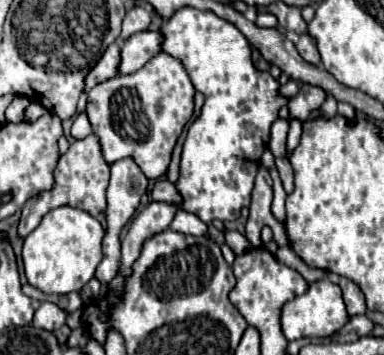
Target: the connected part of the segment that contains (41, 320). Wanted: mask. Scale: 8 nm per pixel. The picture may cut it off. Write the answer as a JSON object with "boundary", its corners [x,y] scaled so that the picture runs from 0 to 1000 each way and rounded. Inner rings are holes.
{"boundary":[[[107,854],[107,865],[91,876],[86,915],[102,927],[148,932],[159,915],[169,915],[169,893],[174,882],[154,870],[143,854]]]}

